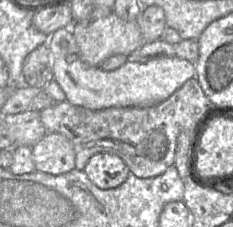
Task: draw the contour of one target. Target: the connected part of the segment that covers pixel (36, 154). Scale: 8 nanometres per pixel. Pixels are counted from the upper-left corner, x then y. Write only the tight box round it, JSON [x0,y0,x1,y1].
[31,132,76,175]

